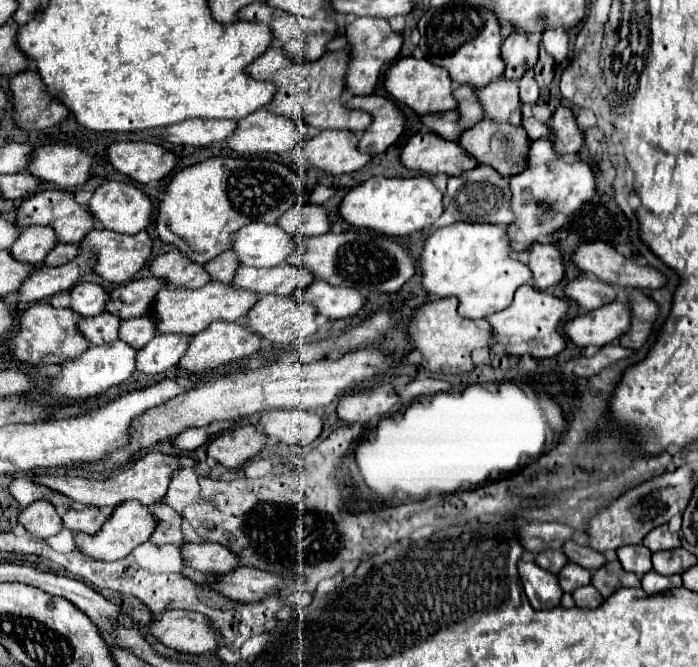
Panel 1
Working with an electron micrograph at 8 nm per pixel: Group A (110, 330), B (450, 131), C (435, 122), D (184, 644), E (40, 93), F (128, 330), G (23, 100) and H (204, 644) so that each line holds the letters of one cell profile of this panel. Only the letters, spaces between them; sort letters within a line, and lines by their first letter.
A
B C
D H
E G
F

